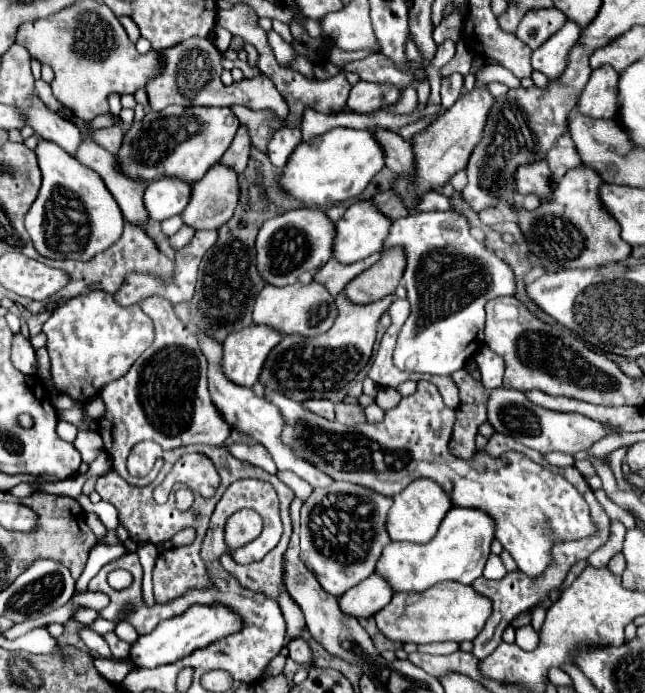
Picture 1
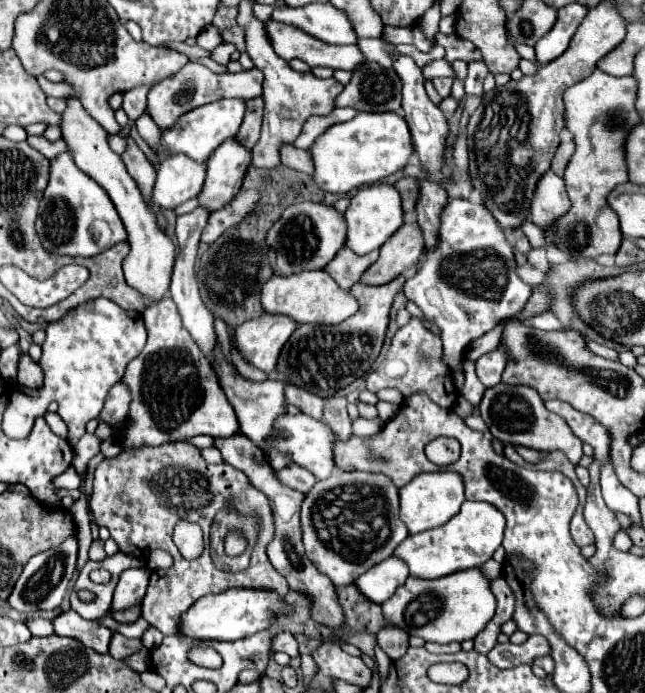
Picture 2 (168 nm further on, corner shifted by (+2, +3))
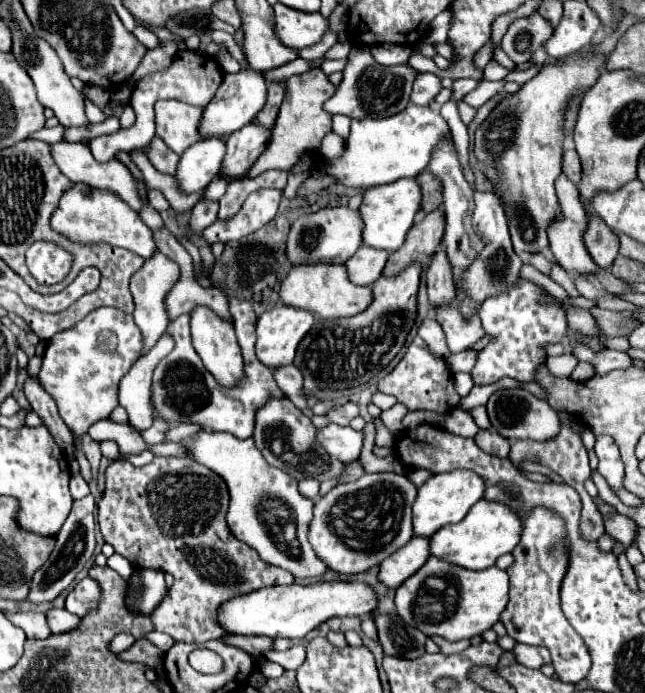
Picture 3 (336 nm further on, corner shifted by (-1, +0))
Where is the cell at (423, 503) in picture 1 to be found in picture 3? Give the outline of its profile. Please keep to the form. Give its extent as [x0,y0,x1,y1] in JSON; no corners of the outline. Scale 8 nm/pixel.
[414,470,486,536]

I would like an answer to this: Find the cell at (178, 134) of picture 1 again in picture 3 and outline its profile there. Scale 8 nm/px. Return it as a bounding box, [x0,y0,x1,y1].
[200,68,266,138]

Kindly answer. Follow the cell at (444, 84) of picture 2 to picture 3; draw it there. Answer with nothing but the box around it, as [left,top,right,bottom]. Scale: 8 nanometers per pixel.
[412,74,442,106]

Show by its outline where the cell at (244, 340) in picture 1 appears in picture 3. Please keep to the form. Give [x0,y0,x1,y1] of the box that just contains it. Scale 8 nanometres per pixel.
[256,304,316,370]

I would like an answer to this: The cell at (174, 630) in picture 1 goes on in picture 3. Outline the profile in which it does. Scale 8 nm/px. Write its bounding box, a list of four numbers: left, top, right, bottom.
[218,582,378,638]

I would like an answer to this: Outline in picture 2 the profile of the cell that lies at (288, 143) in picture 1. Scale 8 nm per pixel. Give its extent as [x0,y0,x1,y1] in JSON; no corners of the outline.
[279,143,313,173]

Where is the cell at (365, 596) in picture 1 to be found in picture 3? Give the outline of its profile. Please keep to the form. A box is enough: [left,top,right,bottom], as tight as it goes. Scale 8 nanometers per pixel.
[378,536,430,588]

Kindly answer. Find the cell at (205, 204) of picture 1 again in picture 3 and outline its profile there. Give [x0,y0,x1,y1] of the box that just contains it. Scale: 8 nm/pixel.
[222,122,270,180]

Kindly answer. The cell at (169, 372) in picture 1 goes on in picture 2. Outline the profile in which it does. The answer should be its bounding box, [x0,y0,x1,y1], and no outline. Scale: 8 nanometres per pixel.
[117,297,239,451]

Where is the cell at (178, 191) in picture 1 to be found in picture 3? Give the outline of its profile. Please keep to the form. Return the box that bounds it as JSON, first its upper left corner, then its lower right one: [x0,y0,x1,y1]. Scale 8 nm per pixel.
[178,138,226,192]

